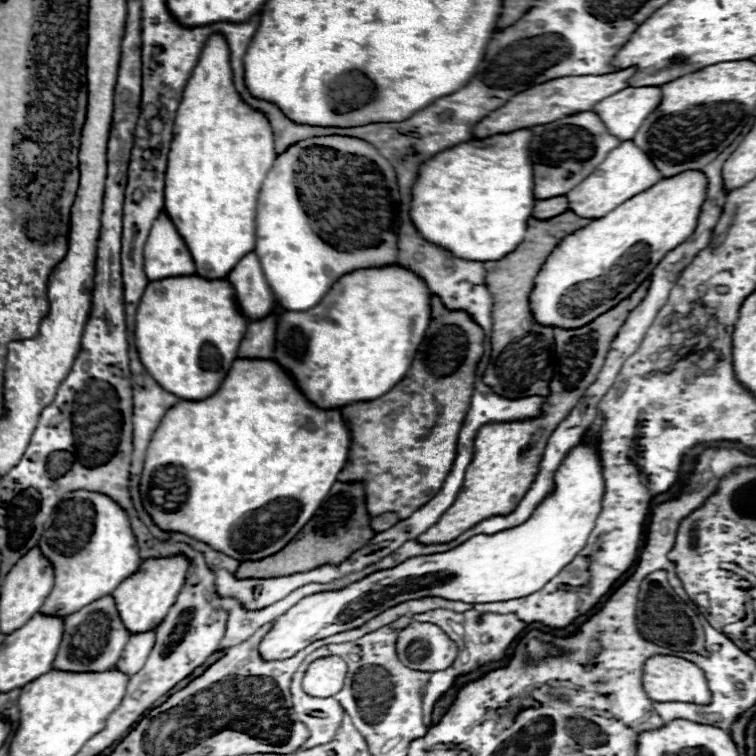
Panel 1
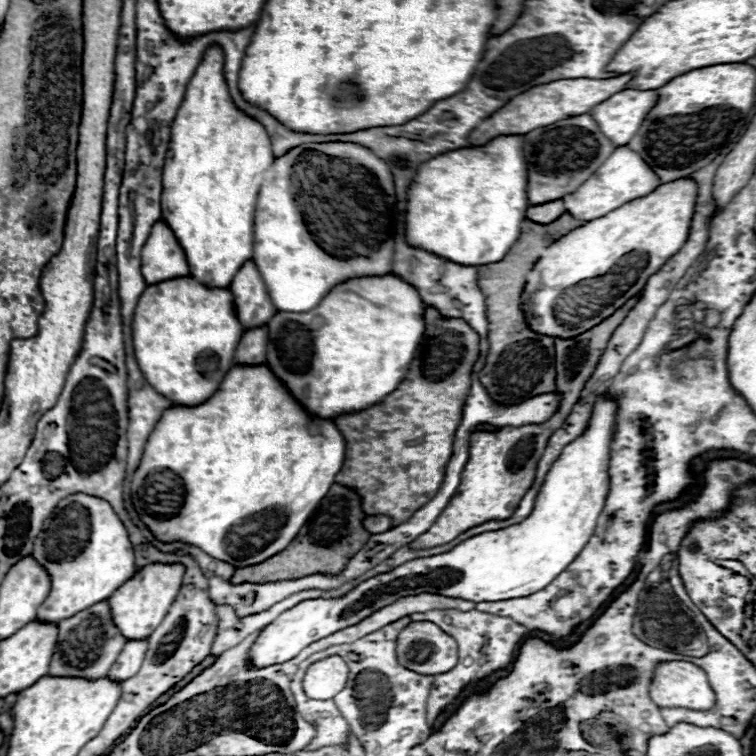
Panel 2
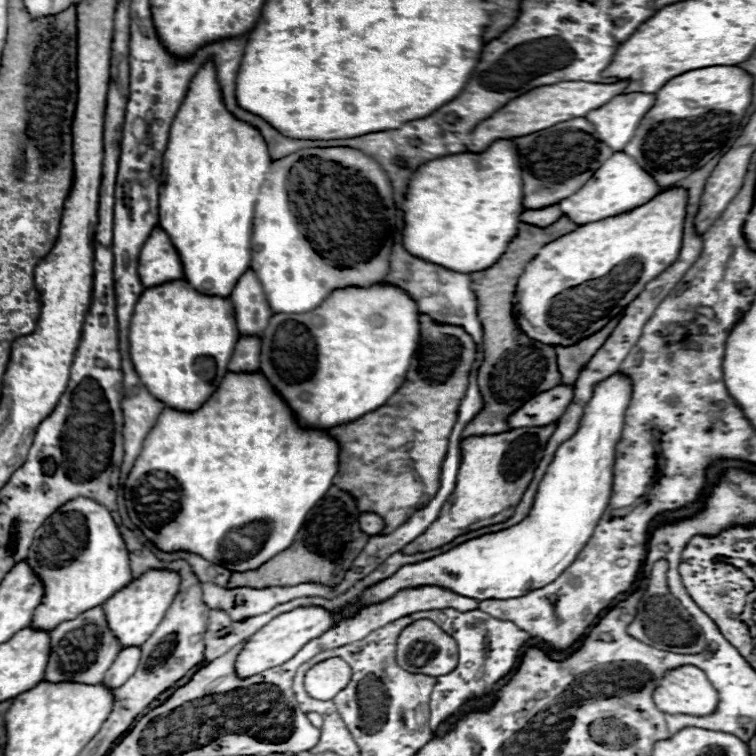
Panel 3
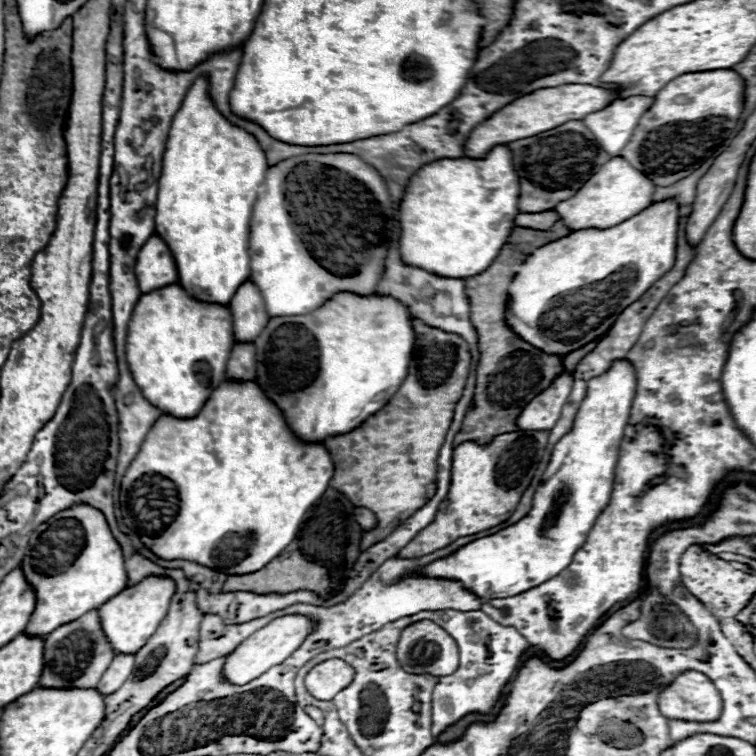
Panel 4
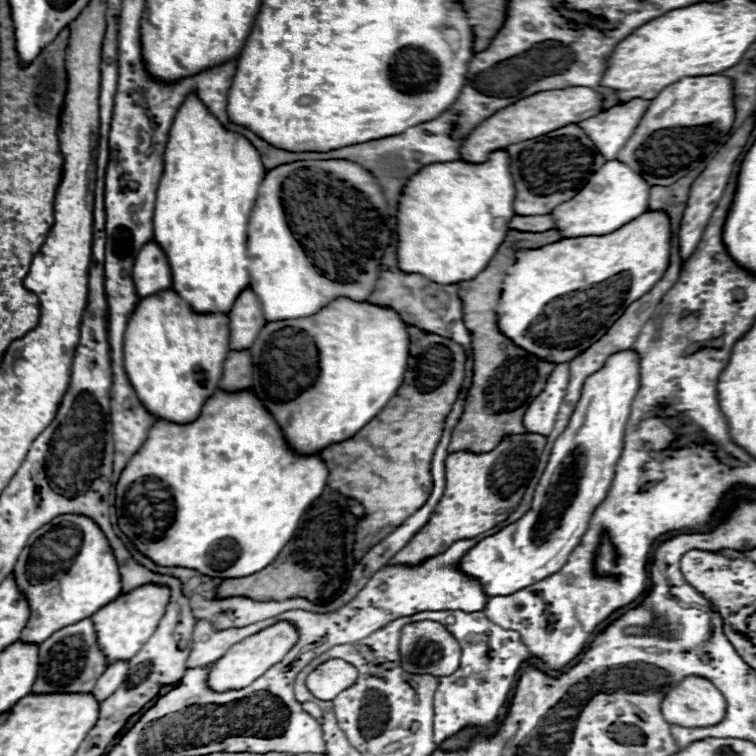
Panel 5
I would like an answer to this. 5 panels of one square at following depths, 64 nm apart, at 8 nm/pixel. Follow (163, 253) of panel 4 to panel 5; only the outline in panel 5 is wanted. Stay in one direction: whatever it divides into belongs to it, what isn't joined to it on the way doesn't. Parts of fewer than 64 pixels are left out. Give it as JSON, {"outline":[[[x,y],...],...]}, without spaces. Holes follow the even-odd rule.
{"outline":[[[154,240],[144,244],[144,248],[136,254],[132,276],[136,280],[136,292],[140,292],[140,298],[172,286],[172,270],[168,258]]]}

